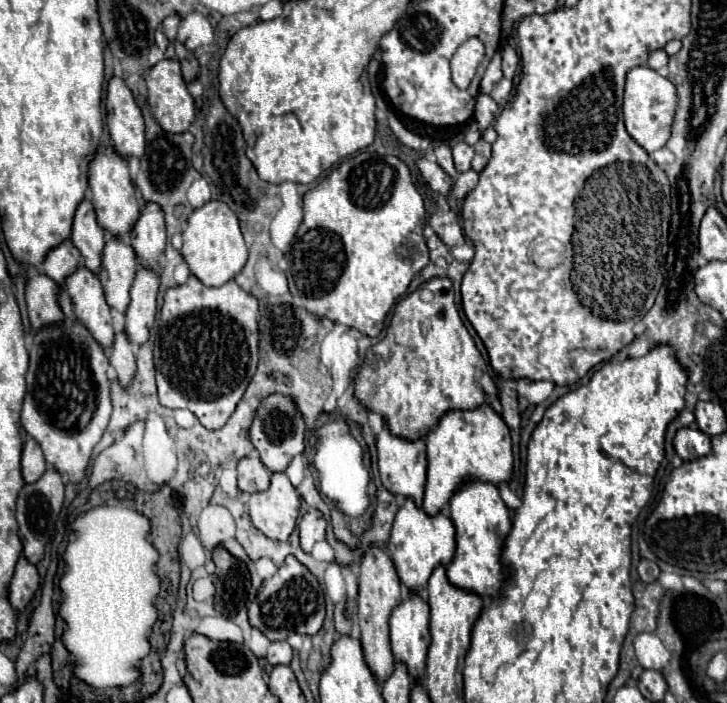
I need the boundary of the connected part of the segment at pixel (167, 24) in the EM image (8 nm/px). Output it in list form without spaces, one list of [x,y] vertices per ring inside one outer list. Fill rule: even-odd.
[[[175,14],[175,16],[169,16],[163,20],[163,32],[167,34],[169,40],[175,40],[177,38],[177,28],[179,28],[179,22],[181,18]]]

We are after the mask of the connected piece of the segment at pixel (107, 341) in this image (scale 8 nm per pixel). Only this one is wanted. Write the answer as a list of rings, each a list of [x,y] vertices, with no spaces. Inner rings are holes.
[[[79,266],[73,274],[67,276],[63,288],[73,298],[75,316],[79,318],[79,322],[83,322],[87,330],[95,334],[95,340],[103,348],[109,348],[113,344],[115,332],[111,324],[111,308],[105,300],[99,276],[89,268]]]

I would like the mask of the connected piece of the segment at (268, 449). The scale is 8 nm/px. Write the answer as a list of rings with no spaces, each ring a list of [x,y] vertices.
[[[271,394],[271,398],[265,398],[251,424],[249,436],[253,446],[261,454],[261,462],[271,472],[285,472],[289,462],[305,450],[305,422],[299,410],[295,410],[295,404],[289,398],[283,398],[281,394]]]

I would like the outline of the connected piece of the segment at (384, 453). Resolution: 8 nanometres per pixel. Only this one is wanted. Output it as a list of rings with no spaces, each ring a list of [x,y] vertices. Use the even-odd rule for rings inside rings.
[[[383,424],[383,430],[381,430],[381,432],[379,432],[379,436],[377,436],[377,456],[379,456],[379,474],[381,474],[381,482],[383,482],[383,486],[385,486],[389,492],[393,492],[395,496],[401,496],[401,498],[407,498],[407,494],[411,494],[411,498],[415,498],[415,502],[419,502],[419,506],[421,506],[421,500],[423,500],[423,488],[425,488],[425,470],[427,470],[427,458],[425,458],[425,442],[423,442],[421,438],[417,438],[417,440],[407,440],[407,438],[395,436],[395,434],[389,430],[389,426],[387,426],[387,424]]]

